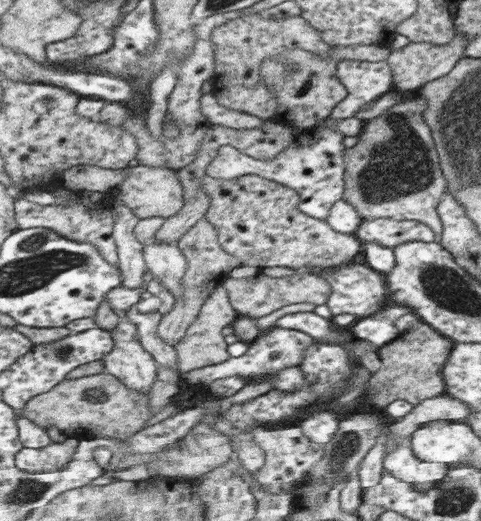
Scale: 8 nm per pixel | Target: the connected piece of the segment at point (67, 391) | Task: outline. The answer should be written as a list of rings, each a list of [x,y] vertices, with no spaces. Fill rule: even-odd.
[[[159,368],[159,382],[153,384],[149,394],[139,394],[135,390],[129,390],[123,382],[119,382],[115,376],[109,374],[95,374],[95,376],[81,376],[81,378],[67,378],[61,386],[53,388],[47,394],[35,396],[23,410],[17,410],[17,418],[29,418],[31,422],[39,424],[45,432],[55,426],[63,426],[63,432],[67,436],[81,434],[83,430],[93,432],[97,436],[109,436],[109,438],[127,438],[131,432],[143,430],[147,420],[159,410],[163,410],[171,400],[181,400],[183,392],[179,390],[177,382],[179,376],[173,376],[167,368]]]

